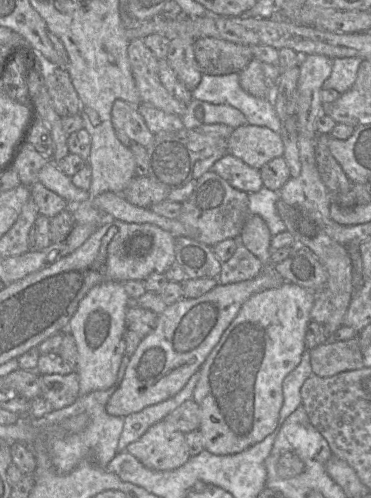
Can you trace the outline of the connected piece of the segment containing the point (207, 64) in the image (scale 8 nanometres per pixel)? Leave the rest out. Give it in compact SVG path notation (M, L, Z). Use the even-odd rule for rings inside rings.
M214 37L194 41L194 54L203 74L226 75L239 73L254 58L251 46Z

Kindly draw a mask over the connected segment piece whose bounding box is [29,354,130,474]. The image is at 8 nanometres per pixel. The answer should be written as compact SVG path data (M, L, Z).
M124 354L118 371L117 379L110 388L81 395L70 406L59 410L53 410L52 412L38 419L30 419L30 424L37 428L49 428L61 423L65 419L81 413L88 414L89 424L82 432L52 438L47 441L46 448L57 473L68 474L86 459L91 459L97 465L106 467L117 454L118 441L123 430L125 417L109 415L105 410L105 406L113 393L119 388L124 378L129 359L129 356Z

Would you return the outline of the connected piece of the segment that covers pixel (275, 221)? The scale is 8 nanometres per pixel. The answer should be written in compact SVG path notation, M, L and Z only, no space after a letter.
M263 186L258 192L249 193L249 214L259 215L266 222L271 236L286 231L286 226L278 215L276 203L280 199L277 191Z

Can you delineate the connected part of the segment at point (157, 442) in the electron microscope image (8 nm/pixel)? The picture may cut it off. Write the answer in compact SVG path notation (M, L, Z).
M163 420L152 425L137 441L129 444L125 451L155 471L177 469L190 458L185 434Z

